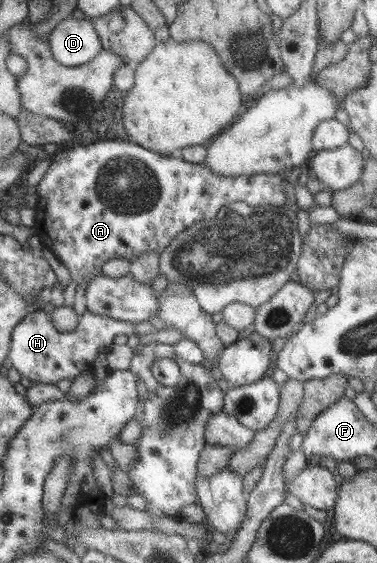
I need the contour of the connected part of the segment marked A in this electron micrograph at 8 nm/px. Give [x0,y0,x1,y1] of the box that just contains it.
[35,140,285,284]

